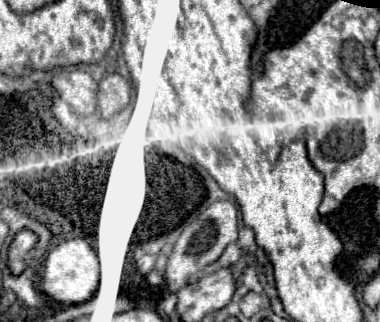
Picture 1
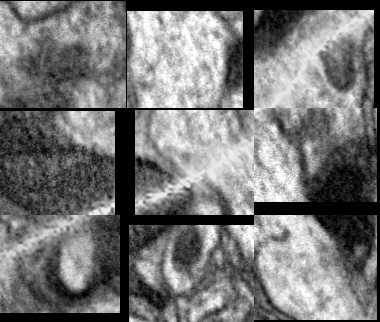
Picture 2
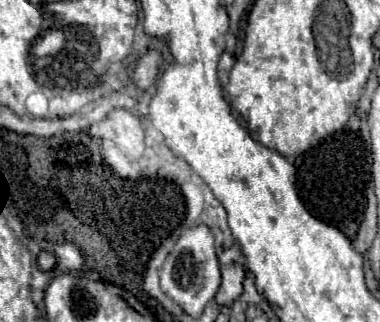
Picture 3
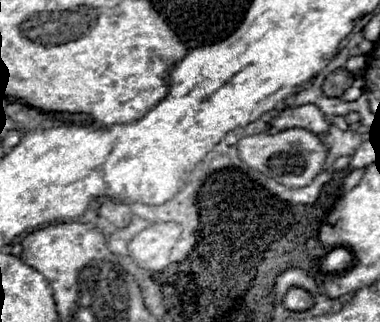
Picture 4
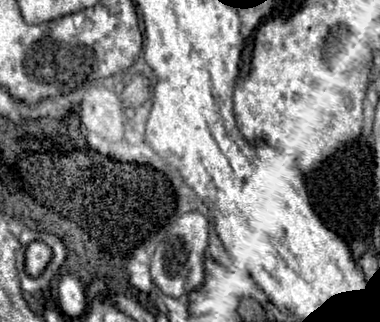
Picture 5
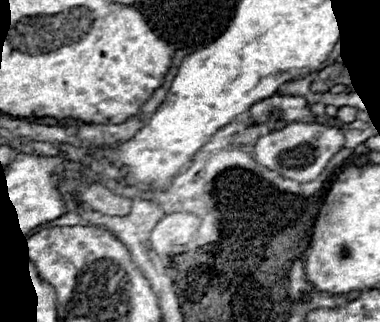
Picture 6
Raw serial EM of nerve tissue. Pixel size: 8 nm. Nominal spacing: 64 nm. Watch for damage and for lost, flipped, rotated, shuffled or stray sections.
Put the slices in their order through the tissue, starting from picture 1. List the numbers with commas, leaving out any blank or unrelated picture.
1, 2, 5, 4, 3, 6

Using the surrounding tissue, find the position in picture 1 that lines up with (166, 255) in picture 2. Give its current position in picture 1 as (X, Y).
(175, 250)

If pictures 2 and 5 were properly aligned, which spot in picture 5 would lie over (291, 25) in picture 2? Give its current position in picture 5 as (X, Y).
(301, 17)

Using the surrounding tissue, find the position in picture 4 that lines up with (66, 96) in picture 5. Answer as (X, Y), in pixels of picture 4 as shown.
(134, 289)

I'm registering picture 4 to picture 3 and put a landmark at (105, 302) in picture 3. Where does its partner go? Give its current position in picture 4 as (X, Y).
(333, 237)

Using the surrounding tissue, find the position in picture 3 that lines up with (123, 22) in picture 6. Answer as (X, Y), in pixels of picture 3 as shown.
(330, 108)

